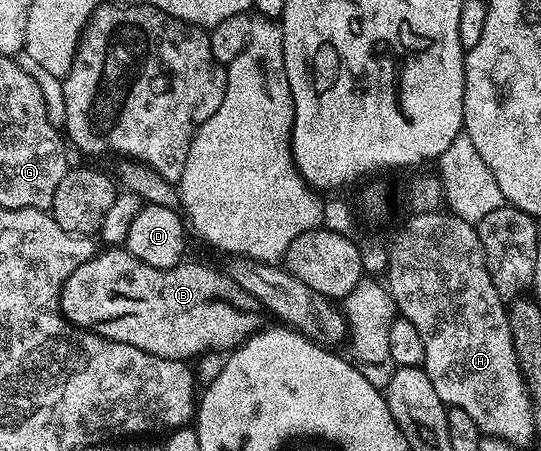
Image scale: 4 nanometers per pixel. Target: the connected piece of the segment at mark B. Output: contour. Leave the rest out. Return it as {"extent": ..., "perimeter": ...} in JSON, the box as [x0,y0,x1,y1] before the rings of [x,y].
{"extent":[61,248,259,360],"perimeter":[[[124,248],[102,249],[94,254],[92,258],[88,258],[83,264],[79,264],[79,268],[75,268],[75,272],[71,272],[69,279],[63,284],[61,289],[61,315],[79,330],[88,330],[90,334],[97,334],[100,338],[110,338],[113,342],[119,344],[131,344],[135,348],[143,348],[145,352],[151,352],[160,358],[189,360],[192,354],[197,354],[200,350],[207,349],[208,346],[214,346],[217,350],[225,350],[224,352],[232,351],[240,346],[249,335],[257,333],[259,329],[259,323],[257,323],[259,303],[238,282],[234,282],[228,273],[223,274],[215,267],[204,266],[201,262],[189,261],[182,261],[181,265],[173,266],[170,270],[160,270],[159,268],[151,268],[151,264],[143,264],[135,256],[131,256],[129,251]]]}

